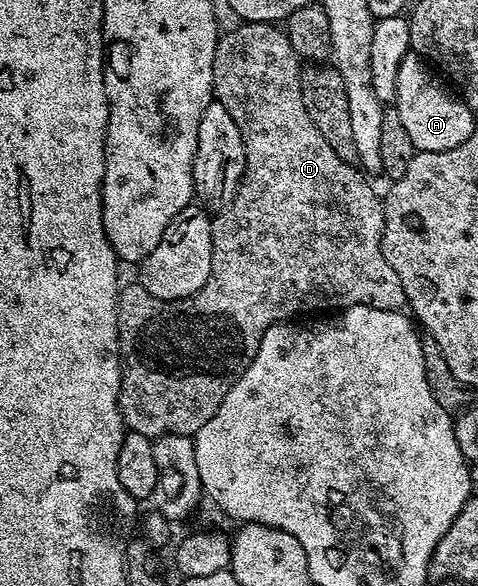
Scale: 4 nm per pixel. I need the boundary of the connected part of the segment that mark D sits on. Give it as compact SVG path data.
M241 22L233 31L228 31L219 36L216 41L216 52L214 53L214 73L212 74L212 90L214 92L215 102L226 105L226 113L230 113L230 117L234 117L234 121L238 125L238 129L242 133L242 141L244 142L244 175L240 178L240 187L236 190L234 201L229 207L223 208L213 218L212 221L212 264L210 265L210 277L206 277L206 285L198 293L194 293L185 299L159 299L150 293L146 293L146 289L139 285L121 286L120 298L116 300L116 320L118 321L118 337L120 338L120 358L123 363L123 370L120 373L120 416L124 419L125 428L134 433L142 433L148 439L155 441L159 435L187 435L195 436L198 429L202 429L202 425L206 425L206 421L210 421L210 417L214 417L214 413L218 409L218 405L222 405L222 401L226 397L226 393L230 393L230 389L234 385L234 381L238 381L238 377L242 377L242 373L246 373L248 366L254 361L254 353L258 353L258 345L262 341L262 337L266 333L266 329L270 329L270 325L281 321L288 321L293 318L295 311L328 311L327 313L335 312L337 309L346 307L373 307L374 309L386 309L387 311L400 311L405 306L406 300L404 290L402 289L402 281L398 281L398 273L394 273L394 269L390 269L390 261L386 261L386 257L382 253L382 237L384 236L384 204L381 196L376 196L376 191L367 183L365 172L357 169L353 164L342 161L342 157L338 157L338 153L334 153L334 149L330 149L330 141L326 141L326 137L322 137L322 133L318 133L314 121L310 121L310 113L306 113L306 105L302 105L302 93L300 92L300 72L302 70L301 60L296 54L296 50L290 45L287 34L279 26L270 23L245 23Z

